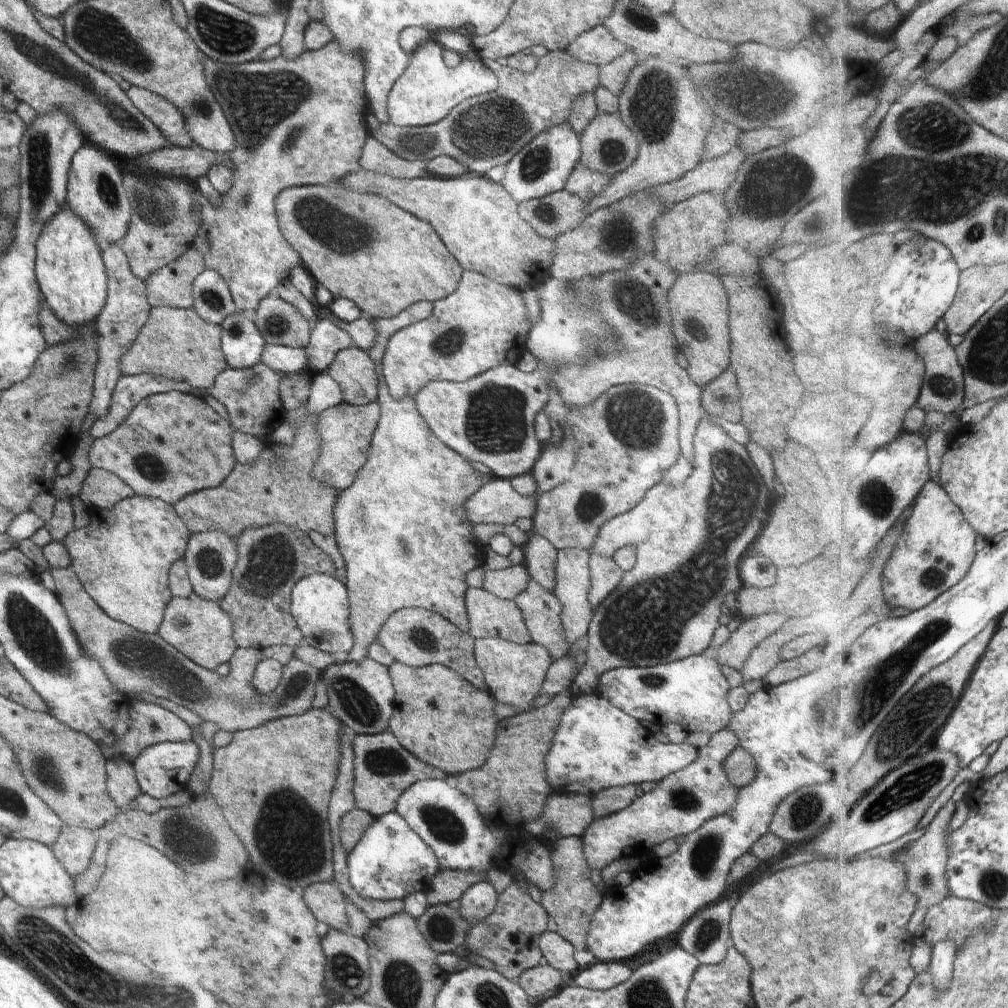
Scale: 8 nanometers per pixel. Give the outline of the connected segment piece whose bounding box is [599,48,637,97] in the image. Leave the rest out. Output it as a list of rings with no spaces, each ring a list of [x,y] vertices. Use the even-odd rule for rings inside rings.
[[[627,48],[621,57],[613,60],[610,64],[599,65],[599,82],[606,87],[614,96],[620,96],[627,78],[636,64],[636,52]]]

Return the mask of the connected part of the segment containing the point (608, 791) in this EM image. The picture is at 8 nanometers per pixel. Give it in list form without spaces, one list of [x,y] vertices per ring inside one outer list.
[[[639,785],[610,787],[597,792],[591,799],[594,819],[627,809],[640,793]]]

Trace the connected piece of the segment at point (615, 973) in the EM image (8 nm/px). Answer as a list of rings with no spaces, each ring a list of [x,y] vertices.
[[[598,961],[575,974],[571,984],[585,989],[605,991],[626,982],[631,974],[632,970],[620,961]]]

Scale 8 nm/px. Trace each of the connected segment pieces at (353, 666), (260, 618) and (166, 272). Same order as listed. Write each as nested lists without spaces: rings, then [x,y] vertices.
[[[368,656],[359,661],[344,661],[344,658],[341,658],[338,662],[327,666],[322,671],[320,679],[328,688],[328,712],[344,726],[352,728],[357,735],[375,735],[388,731],[389,720],[394,710],[395,690],[387,666],[378,664]]]
[[[274,523],[247,528],[237,541],[237,563],[226,596],[218,604],[233,622],[233,639],[238,648],[265,649],[276,645],[295,648],[303,644],[303,634],[292,613],[291,590],[303,578],[313,574],[327,574],[345,584],[345,568],[336,568],[333,560],[299,528]]]
[[[191,246],[178,260],[167,264],[144,281],[147,301],[152,307],[192,309],[193,282],[207,266]]]

